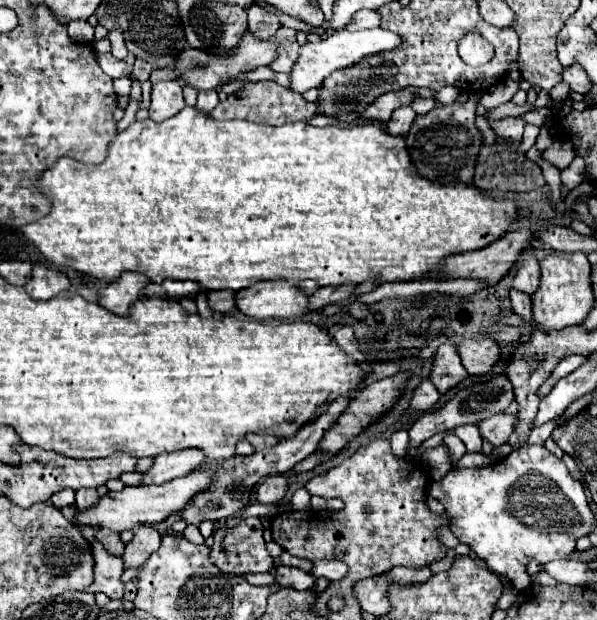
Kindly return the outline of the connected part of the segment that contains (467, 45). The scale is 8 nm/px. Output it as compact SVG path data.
M472 30L464 38L460 38L458 54L468 66L482 66L494 57L494 48L480 36L480 32Z

